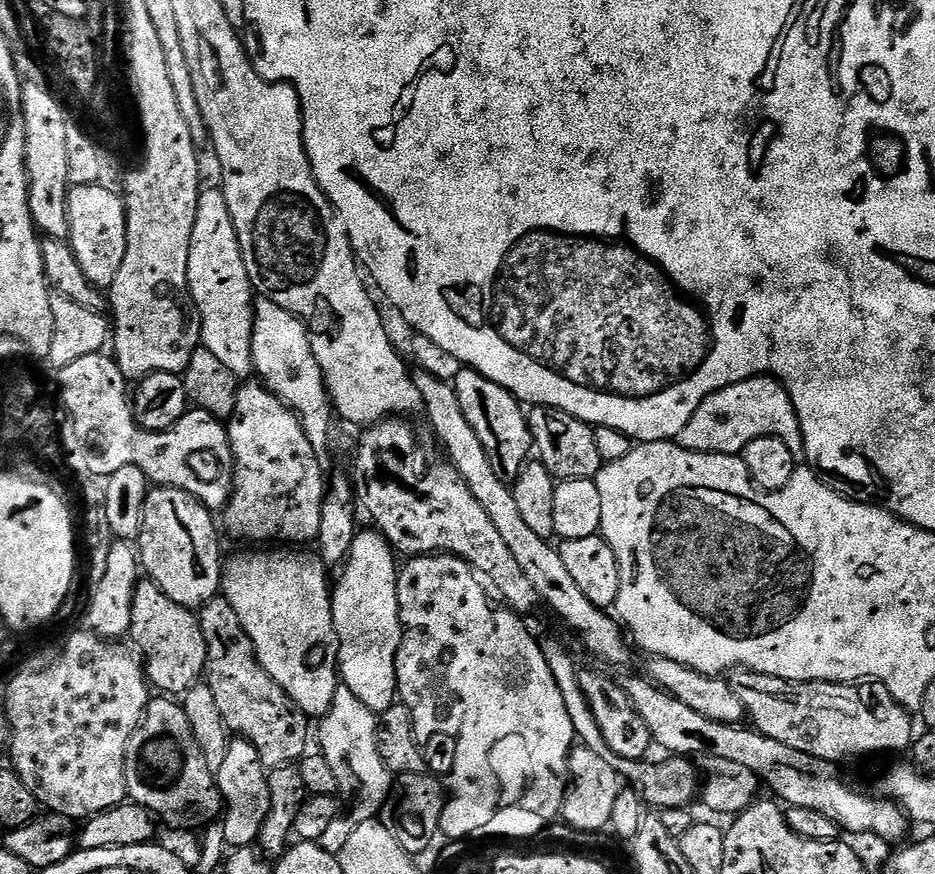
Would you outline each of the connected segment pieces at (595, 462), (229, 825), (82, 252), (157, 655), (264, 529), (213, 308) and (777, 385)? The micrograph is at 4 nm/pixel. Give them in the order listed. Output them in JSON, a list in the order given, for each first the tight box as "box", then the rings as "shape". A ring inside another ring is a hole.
[{"box":[528,406,606,481],"shape":[[[536,406],[528,416],[528,425],[532,427],[532,442],[539,463],[544,464],[557,481],[591,480],[604,467],[606,462],[598,452],[593,425],[574,418],[574,414],[566,414],[557,408]]]},{"box":[214,739,270,850],"shape":[[[233,739],[228,745],[222,766],[215,769],[214,775],[223,807],[226,809],[222,816],[225,845],[232,850],[253,847],[259,841],[260,832],[270,814],[268,772],[258,750],[254,750],[248,740]]]},{"box":[68,183,128,289],"shape":[[[103,183],[78,185],[68,190],[68,235],[72,252],[82,266],[82,274],[88,277],[96,288],[111,289],[114,274],[122,266],[122,258],[128,243],[126,242],[126,222],[124,218],[124,201],[115,196]]]},{"box":[130,578,208,694],"shape":[[[147,578],[141,579],[134,590],[130,640],[142,653],[146,674],[155,687],[157,684],[164,691],[161,693],[183,694],[205,675],[208,655],[197,613],[174,602]]]},{"box":[222,382,326,546],"shape":[[[244,382],[240,384],[238,390],[238,398],[236,399],[236,405],[234,406],[234,414],[227,421],[226,427],[228,430],[228,437],[230,438],[230,446],[232,447],[232,457],[236,463],[236,472],[232,475],[232,496],[228,500],[228,505],[222,510],[222,516],[224,516],[224,524],[228,527],[228,532],[232,536],[237,536],[240,540],[253,540],[253,545],[256,546],[272,546],[277,540],[277,545],[280,546],[308,546],[308,544],[317,539],[320,534],[320,527],[322,526],[322,506],[324,505],[324,494],[326,491],[326,476],[324,480],[324,468],[320,465],[321,453],[312,444],[310,438],[299,416],[292,411],[288,405],[283,402],[272,393],[271,390],[265,388],[263,383],[255,382],[256,384],[248,384],[252,382]]]},{"box":[188,187,256,378],"shape":[[[205,187],[198,198],[198,218],[194,218],[194,234],[190,234],[188,288],[200,315],[202,346],[215,354],[230,369],[230,374],[237,378],[251,377],[256,317],[254,289],[246,274],[238,234],[230,218],[230,206],[226,206],[226,198],[219,187]]]},{"box":[678,376,805,461],"shape":[[[751,376],[710,394],[710,398],[694,410],[694,418],[690,418],[680,431],[678,442],[691,452],[740,456],[750,442],[767,436],[786,441],[796,461],[805,459],[802,421],[790,394],[779,380],[771,376]]]}]

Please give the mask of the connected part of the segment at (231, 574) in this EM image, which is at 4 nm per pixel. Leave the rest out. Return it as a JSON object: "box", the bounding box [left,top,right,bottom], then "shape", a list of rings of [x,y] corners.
{"box":[222,550,342,718],"shape":[[[252,550],[256,552],[244,552],[241,556],[236,556],[232,561],[225,563],[222,568],[222,595],[228,600],[228,607],[233,608],[238,613],[238,622],[242,622],[242,626],[246,630],[246,634],[250,638],[250,642],[256,651],[258,662],[266,670],[266,674],[270,674],[270,678],[274,678],[274,682],[278,682],[278,686],[282,686],[282,690],[286,690],[286,694],[290,694],[290,698],[299,706],[304,713],[310,718],[322,718],[332,708],[334,702],[334,694],[342,686],[340,678],[340,643],[338,642],[338,634],[334,626],[334,618],[332,617],[332,588],[330,580],[328,584],[328,575],[330,569],[325,564],[322,557],[312,550]]]}

